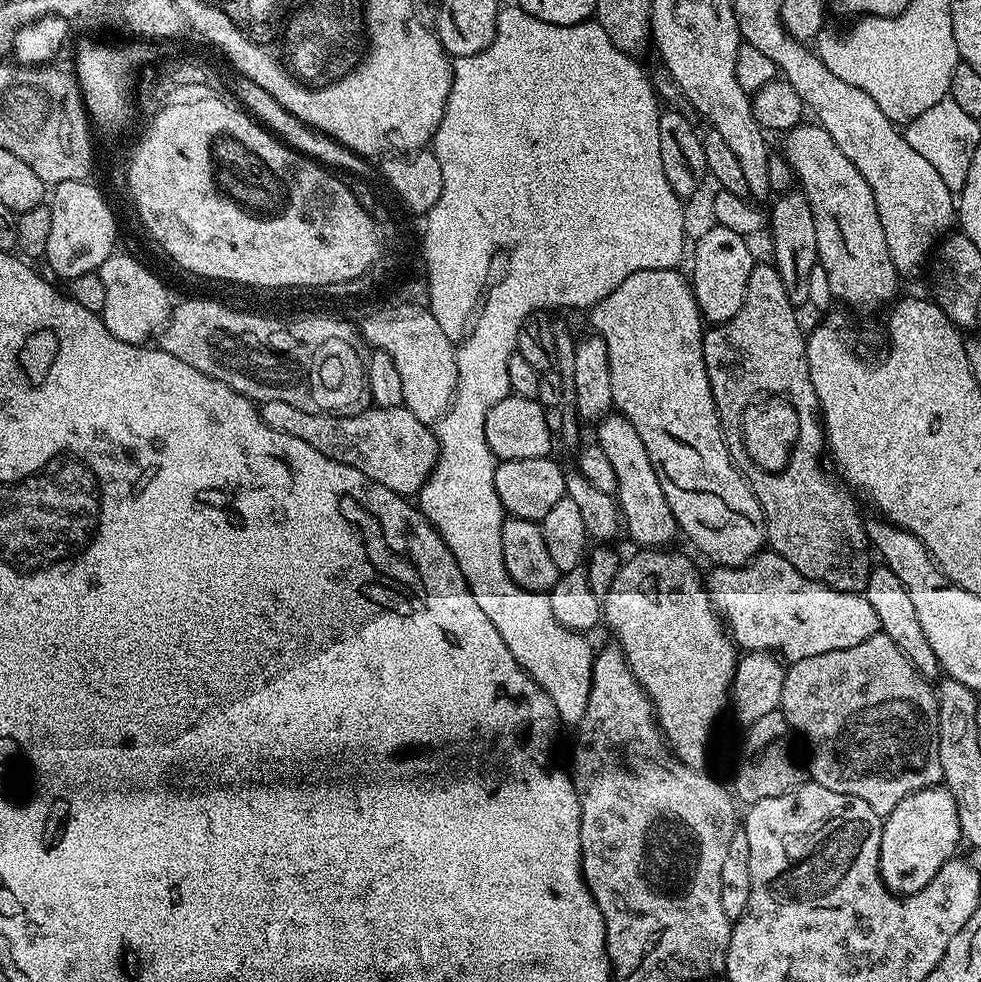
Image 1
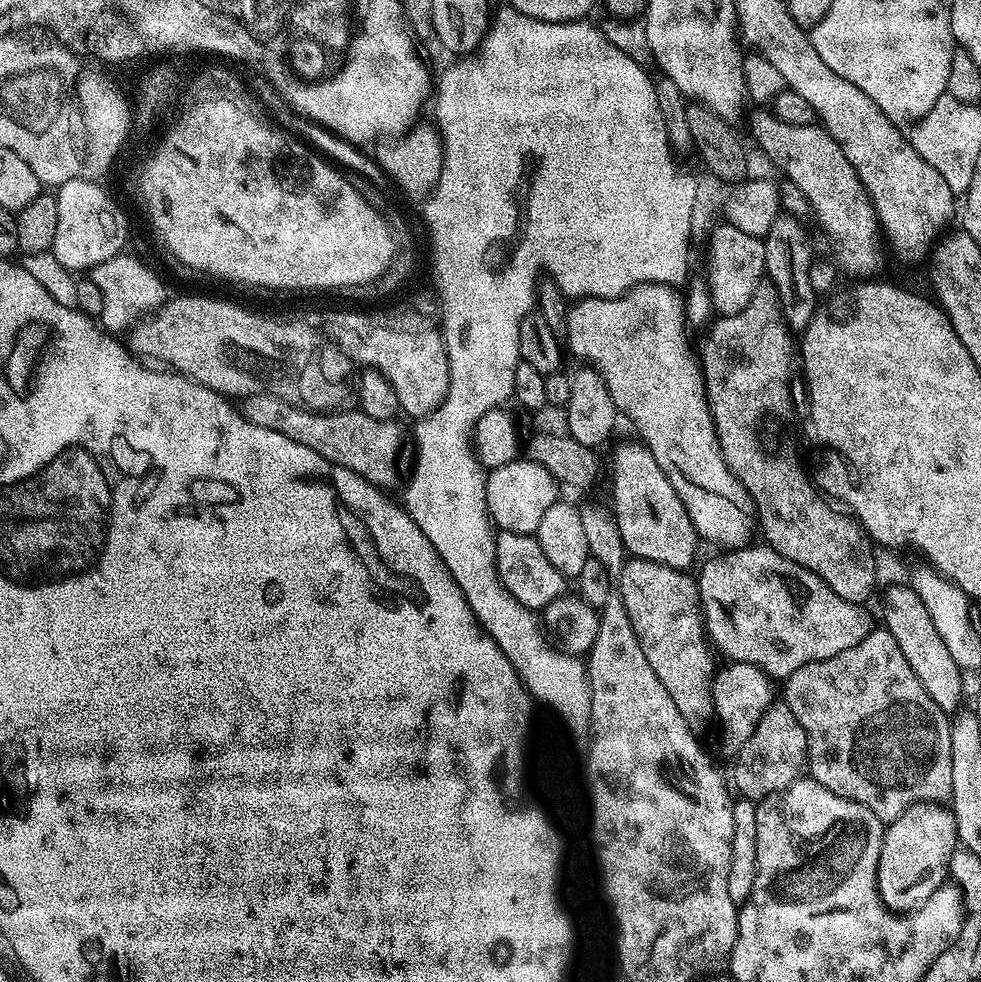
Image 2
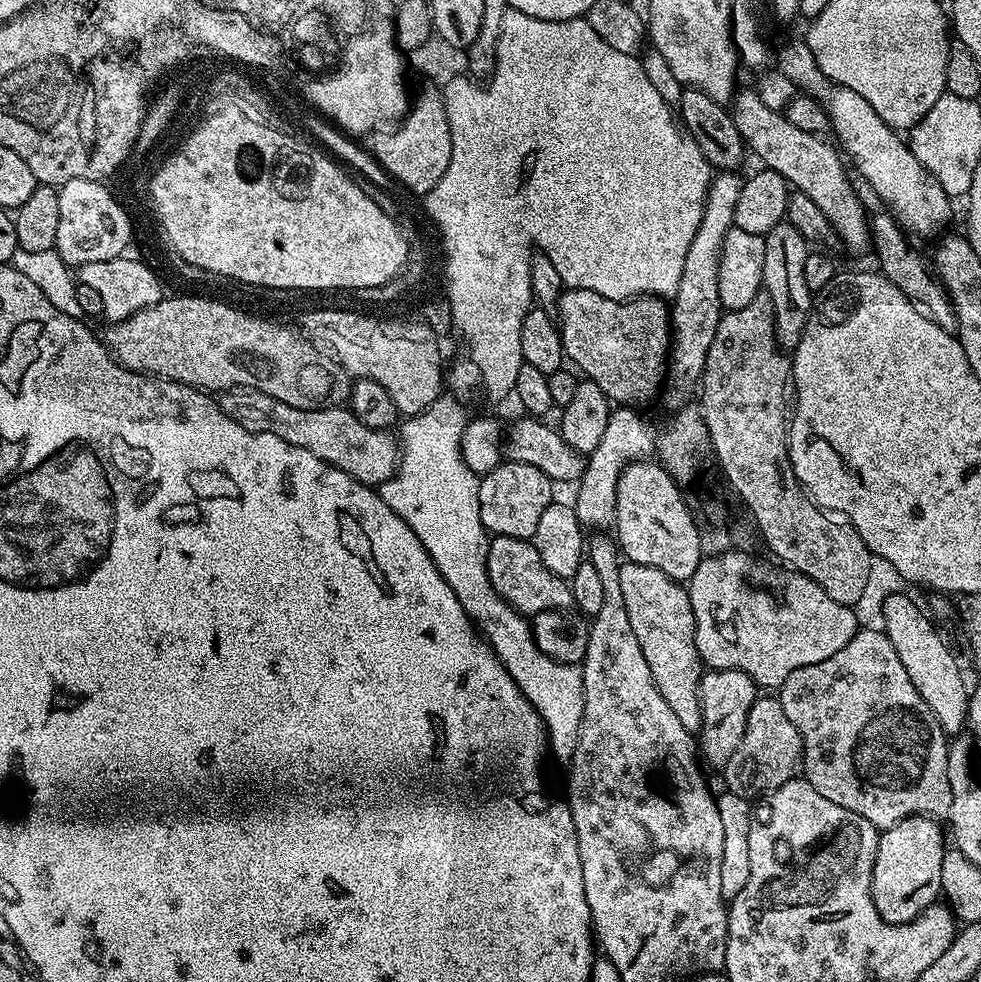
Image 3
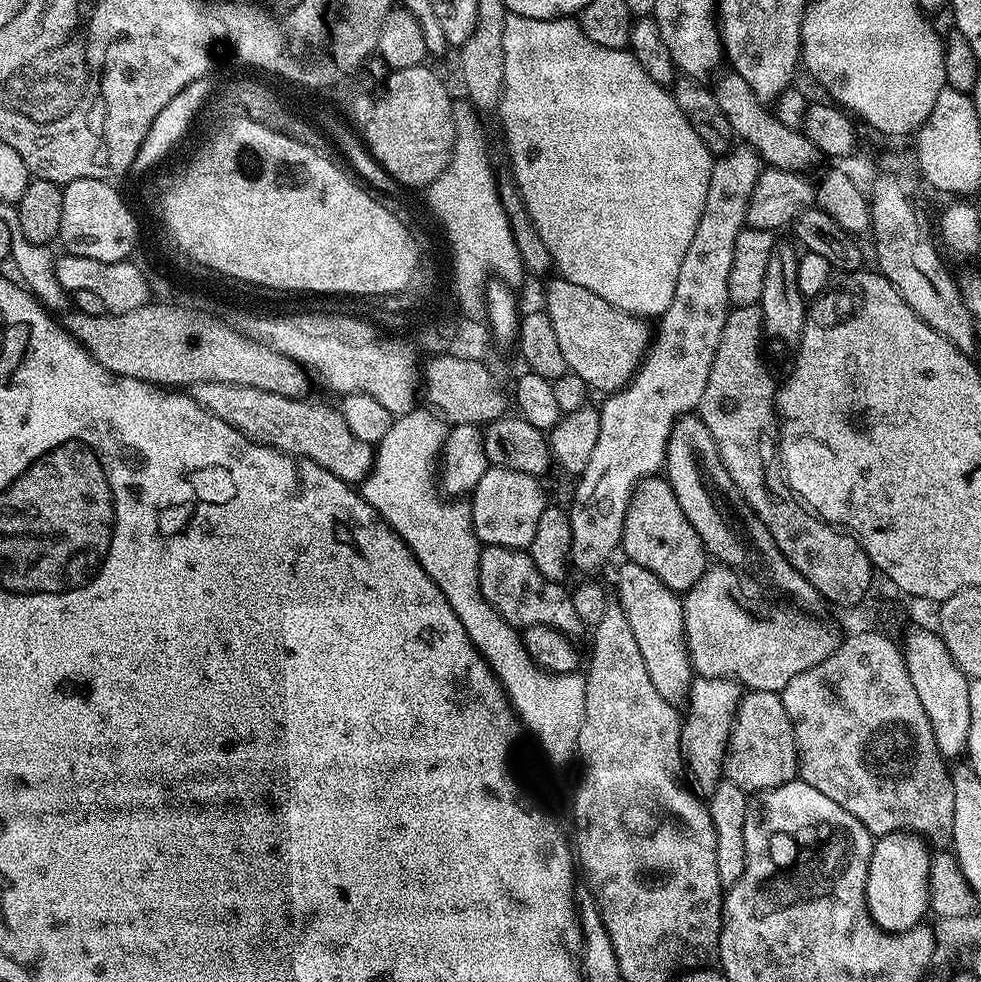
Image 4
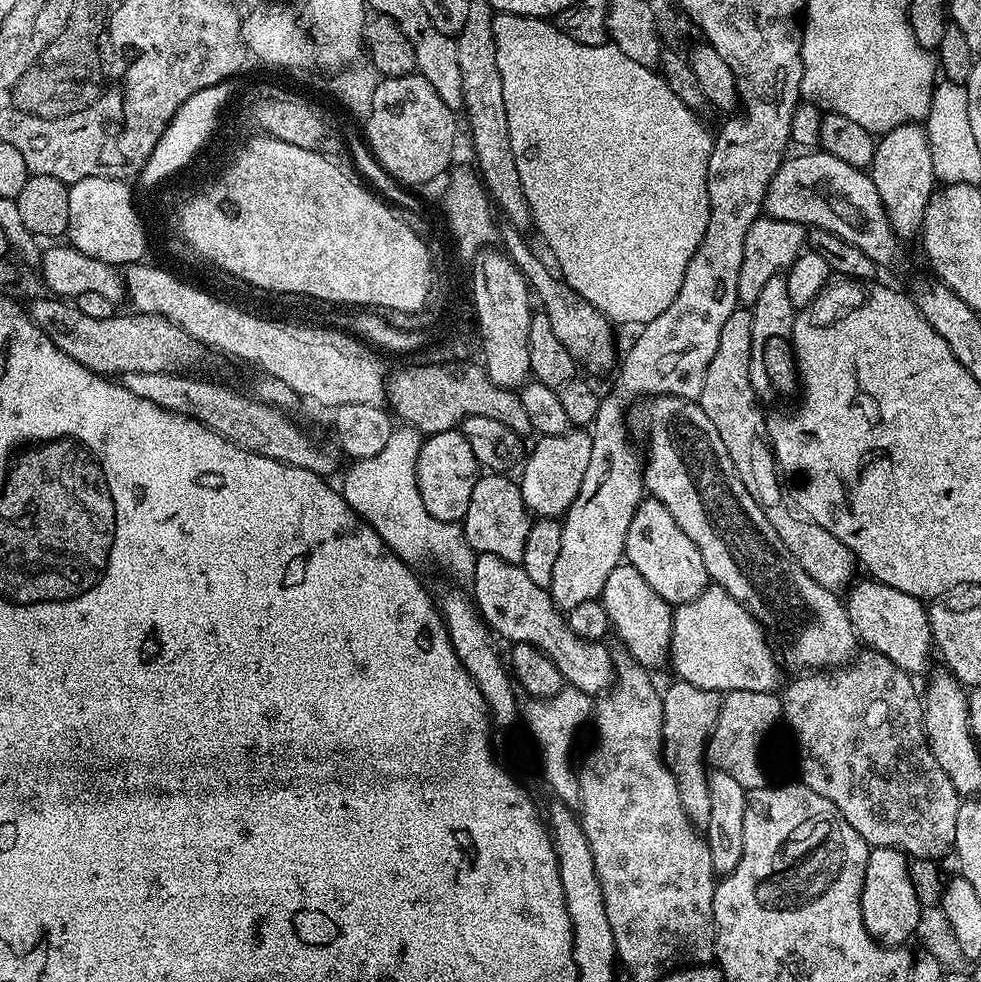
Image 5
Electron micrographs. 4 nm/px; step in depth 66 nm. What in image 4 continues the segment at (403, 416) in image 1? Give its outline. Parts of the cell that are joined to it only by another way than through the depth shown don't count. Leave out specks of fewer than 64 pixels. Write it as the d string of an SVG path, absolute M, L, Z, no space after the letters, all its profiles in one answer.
M202 382L191 385L190 395L204 409L238 430L253 444L277 448L288 456L309 460L342 478L347 484L359 485L370 474L374 459L373 445L350 434L350 426L342 418L339 407L328 404L307 404L307 399L286 398L250 386L226 382Z

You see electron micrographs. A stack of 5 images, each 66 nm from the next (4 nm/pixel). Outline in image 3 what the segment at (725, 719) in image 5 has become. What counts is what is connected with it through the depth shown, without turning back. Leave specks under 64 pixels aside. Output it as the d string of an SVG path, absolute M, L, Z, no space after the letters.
M772 694L761 695L750 710L746 734L742 734L738 750L734 750L730 762L722 769L724 780L728 783L725 784L727 791L749 798L771 794L797 775L803 754L802 738L794 722L786 718L786 710L782 710L779 699Z

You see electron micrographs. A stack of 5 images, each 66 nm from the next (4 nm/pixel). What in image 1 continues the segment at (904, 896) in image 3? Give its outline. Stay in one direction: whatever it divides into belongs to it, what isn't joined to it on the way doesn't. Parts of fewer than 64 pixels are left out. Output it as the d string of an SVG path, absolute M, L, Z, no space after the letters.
M947 787L923 788L898 802L889 816L883 817L882 846L880 847L880 876L890 891L911 894L922 890L934 878L938 869L957 855L956 847L962 844L958 806Z

